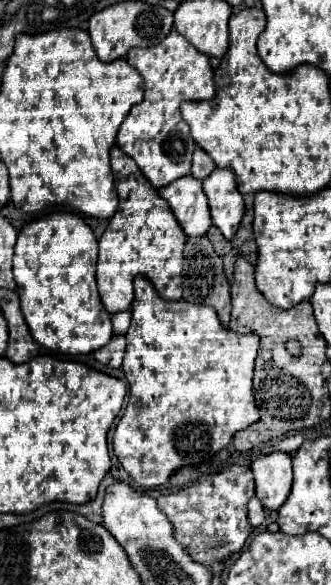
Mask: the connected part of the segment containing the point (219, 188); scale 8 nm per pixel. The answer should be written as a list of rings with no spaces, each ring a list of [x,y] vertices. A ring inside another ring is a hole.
[[[216,168],[214,174],[210,174],[210,178],[204,182],[204,194],[210,202],[214,226],[224,234],[224,238],[230,240],[244,216],[244,198],[236,190],[234,172]]]

